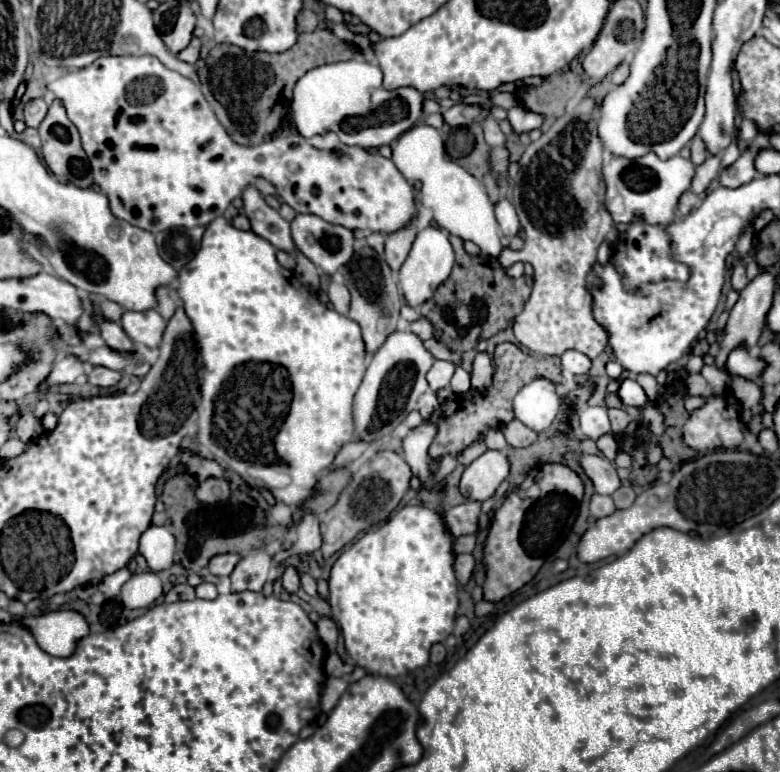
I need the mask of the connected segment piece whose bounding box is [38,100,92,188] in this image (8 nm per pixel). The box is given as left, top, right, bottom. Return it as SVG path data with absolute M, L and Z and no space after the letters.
M54 100L50 104L46 118L38 126L38 132L40 132L40 138L42 138L42 156L44 156L44 160L48 164L48 168L60 180L66 180L70 184L84 186L84 188L90 186L92 184L92 178L86 178L86 176L90 176L90 164L88 164L88 158L86 158L86 152L84 152L84 148L80 144L78 130L70 122L70 118L66 116L66 108L64 108L64 104L60 100Z

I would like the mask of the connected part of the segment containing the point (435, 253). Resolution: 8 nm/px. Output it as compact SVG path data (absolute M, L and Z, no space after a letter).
M428 226L428 228L420 230L406 262L400 268L400 286L402 286L404 300L408 300L408 304L412 308L426 302L432 296L432 292L448 278L452 264L454 264L454 250L448 240L448 232L444 232L438 226Z

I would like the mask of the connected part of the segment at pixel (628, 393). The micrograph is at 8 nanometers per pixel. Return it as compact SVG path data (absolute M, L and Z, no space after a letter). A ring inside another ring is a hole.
M624 378L624 380L620 382L618 396L620 396L620 400L622 400L624 404L628 404L628 406L642 408L642 406L648 404L648 398L646 398L642 386L640 386L636 380L632 380L632 378Z

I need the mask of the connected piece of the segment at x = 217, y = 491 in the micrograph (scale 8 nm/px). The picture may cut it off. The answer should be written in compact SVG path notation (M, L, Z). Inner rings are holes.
M208 478L198 484L196 498L202 502L220 502L230 496L230 484L224 478Z

